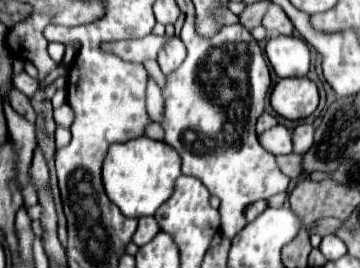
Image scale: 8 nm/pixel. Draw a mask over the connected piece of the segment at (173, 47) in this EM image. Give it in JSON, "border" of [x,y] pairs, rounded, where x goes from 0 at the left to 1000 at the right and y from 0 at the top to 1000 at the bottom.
{"border":[[[494,138],[461,153],[461,168],[439,198],[439,243],[450,272],[478,272],[511,228],[511,168]]]}

